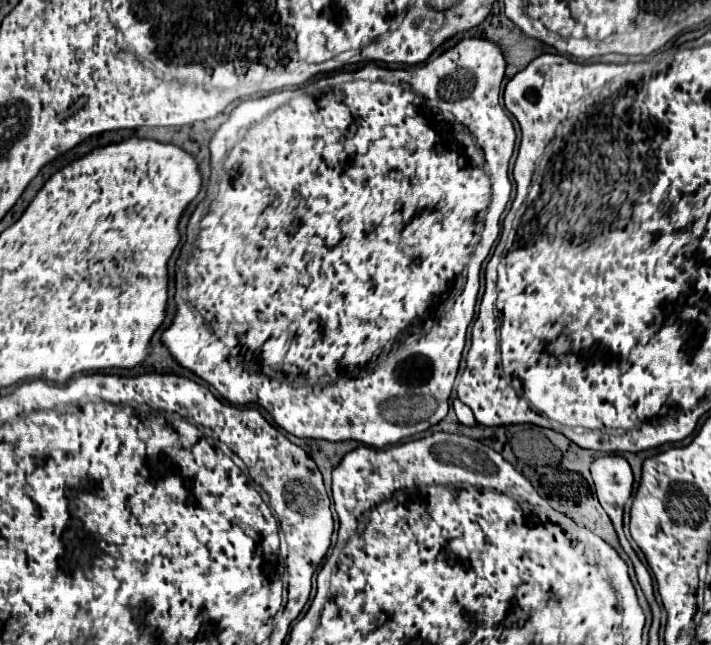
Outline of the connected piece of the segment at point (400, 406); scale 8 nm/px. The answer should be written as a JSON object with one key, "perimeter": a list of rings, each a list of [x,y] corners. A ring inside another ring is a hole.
{"perimeter":[[[473,37],[473,39],[459,41],[455,47],[443,51],[439,57],[433,57],[423,65],[411,67],[411,71],[365,65],[363,69],[357,69],[357,71],[343,71],[337,75],[311,81],[305,87],[285,87],[285,89],[272,91],[265,95],[267,97],[260,97],[261,99],[252,97],[240,100],[239,107],[229,117],[231,121],[219,127],[210,141],[211,157],[217,162],[218,168],[224,168],[224,158],[218,153],[226,153],[227,144],[231,144],[231,151],[225,159],[227,167],[215,177],[219,185],[215,199],[209,205],[196,207],[187,225],[186,243],[180,255],[180,259],[187,259],[187,271],[185,271],[187,273],[187,301],[177,299],[177,315],[171,327],[161,337],[167,349],[171,351],[171,355],[179,361],[179,365],[193,371],[211,387],[215,387],[215,391],[225,401],[233,405],[257,405],[265,409],[279,427],[283,427],[295,437],[327,439],[327,441],[353,439],[353,441],[361,441],[373,447],[385,447],[385,445],[399,443],[401,439],[407,439],[439,423],[449,411],[449,395],[451,395],[453,381],[459,369],[461,351],[465,347],[467,325],[473,319],[475,299],[477,299],[480,287],[481,263],[489,255],[489,249],[499,235],[499,217],[511,195],[509,159],[513,155],[515,129],[513,129],[511,119],[499,105],[499,87],[503,81],[503,73],[505,73],[505,59],[501,55],[499,45]],[[399,73],[405,73],[409,81],[417,77],[415,73],[421,73],[421,95],[425,99],[417,95],[409,83],[397,83],[401,81]],[[347,163],[355,163],[355,179],[347,179]],[[403,331],[405,333],[429,331],[429,333],[417,341],[411,341],[411,363],[403,363],[403,367],[395,371],[395,379],[391,379],[391,383],[383,383],[383,363],[379,355],[389,353],[395,345],[397,335]]]}

